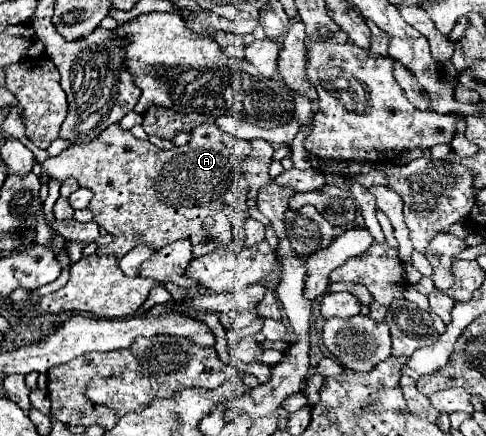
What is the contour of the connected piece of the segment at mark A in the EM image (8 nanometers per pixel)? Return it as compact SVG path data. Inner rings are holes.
M111 124L91 144L69 146L59 156L47 158L43 162L43 172L47 172L49 178L57 178L61 182L73 176L79 182L79 186L89 188L93 192L93 198L89 202L93 220L109 234L113 234L113 242L99 246L97 254L113 254L117 258L123 258L129 250L133 250L139 244L147 244L153 246L153 250L159 250L169 242L181 238L191 242L193 258L211 254L217 248L229 248L231 252L235 248L235 252L239 252L245 240L243 226L249 218L249 184L242 172L242 163L251 152L251 144L247 140L241 142L243 144L237 144L235 136L229 136L215 124L201 124L193 128L193 132L189 132L189 142L185 146L177 146L163 152L151 142L135 138L129 130L123 130L119 124Z

